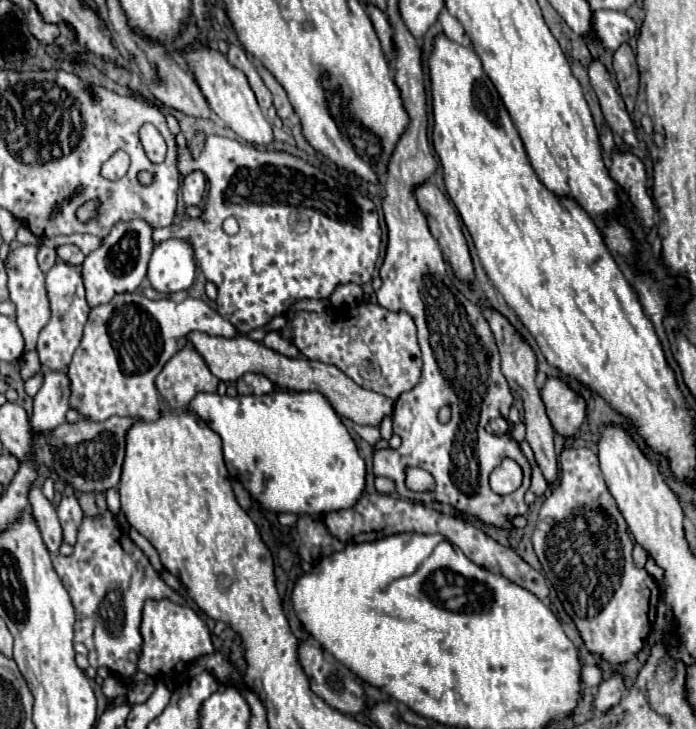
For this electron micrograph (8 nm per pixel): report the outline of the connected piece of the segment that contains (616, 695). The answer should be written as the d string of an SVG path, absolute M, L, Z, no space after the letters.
M612 675L610 679L600 683L600 689L598 689L596 697L594 697L594 705L596 705L598 711L606 713L614 705L620 703L622 695L624 695L624 679L620 675Z

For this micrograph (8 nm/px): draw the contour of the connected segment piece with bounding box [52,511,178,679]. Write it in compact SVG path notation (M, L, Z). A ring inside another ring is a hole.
M108 511L102 517L88 519L84 517L78 541L74 545L74 553L70 557L52 557L54 571L58 573L64 589L68 591L74 611L76 611L76 623L74 623L74 641L84 643L88 647L88 661L94 669L108 667L114 675L122 679L130 679L136 675L138 657L142 651L142 635L140 635L140 623L142 623L142 607L148 597L160 597L160 599L176 599L178 593L174 593L154 571L150 561L144 557L144 553L132 543L132 539L120 531L116 525L112 513Z

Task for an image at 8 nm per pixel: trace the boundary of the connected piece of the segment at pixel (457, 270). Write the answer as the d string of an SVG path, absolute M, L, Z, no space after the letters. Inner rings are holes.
M432 183L420 185L420 189L416 189L416 199L420 201L420 209L428 217L432 235L438 239L454 275L460 281L474 281L472 259L454 207Z

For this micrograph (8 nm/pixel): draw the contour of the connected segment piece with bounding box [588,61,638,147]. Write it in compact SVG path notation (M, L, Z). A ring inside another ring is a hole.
M592 61L590 69L588 69L592 87L600 99L604 117L608 121L608 125L612 127L612 131L616 135L620 135L624 139L626 145L630 147L638 147L638 137L636 137L636 129L634 123L624 107L624 99L618 93L614 81L610 79L610 73L606 71L606 67L600 61Z

